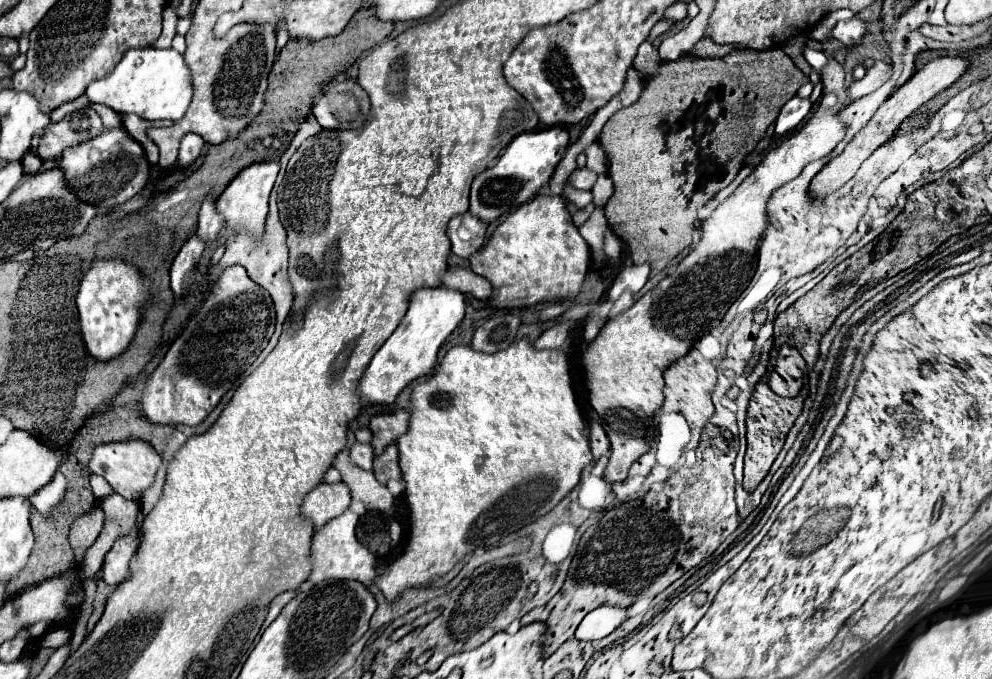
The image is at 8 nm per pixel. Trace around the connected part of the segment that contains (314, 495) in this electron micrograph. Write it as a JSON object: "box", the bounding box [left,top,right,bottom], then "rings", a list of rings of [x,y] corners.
{"box":[300,484,350,530],"rings":[[[320,484],[306,494],[300,512],[312,522],[314,530],[320,530],[332,518],[344,514],[350,506],[350,492],[346,484]]]}

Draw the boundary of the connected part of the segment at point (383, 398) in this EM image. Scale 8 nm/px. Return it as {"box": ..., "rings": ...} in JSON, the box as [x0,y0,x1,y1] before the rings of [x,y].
{"box":[358,288,464,404],"rings":[[[422,288],[412,294],[410,308],[402,318],[394,334],[384,342],[384,346],[374,354],[366,372],[358,382],[358,396],[364,404],[392,404],[400,390],[412,380],[426,376],[434,370],[438,360],[438,350],[442,342],[452,334],[452,330],[464,318],[464,296],[462,292],[440,288]]]}

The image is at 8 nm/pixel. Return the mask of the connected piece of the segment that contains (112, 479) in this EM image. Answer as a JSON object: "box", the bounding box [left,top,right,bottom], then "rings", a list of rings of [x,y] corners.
{"box":[90,440,162,500],"rings":[[[128,440],[128,442],[114,442],[114,444],[100,444],[90,460],[90,472],[100,474],[108,480],[108,484],[124,498],[140,500],[140,494],[154,482],[154,474],[160,468],[162,458],[154,452],[154,448],[142,440]]]}

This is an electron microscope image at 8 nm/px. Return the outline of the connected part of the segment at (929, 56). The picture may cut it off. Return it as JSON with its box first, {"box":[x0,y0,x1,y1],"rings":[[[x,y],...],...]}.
{"box":[915,49,951,71],"rings":[[[946,49],[927,50],[920,52],[915,61],[916,70],[917,71],[920,70],[924,65],[926,65],[934,58],[937,58],[938,56],[949,55],[950,52],[951,52],[950,50],[946,50]]]}

